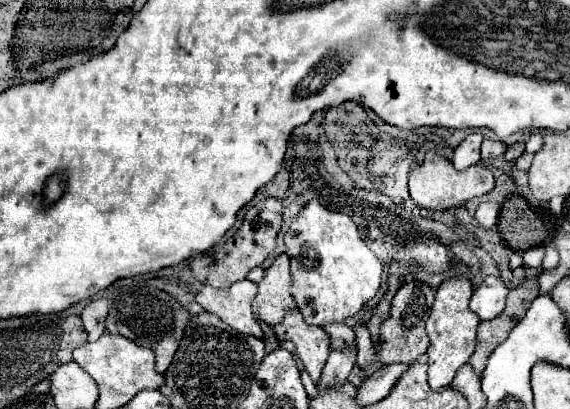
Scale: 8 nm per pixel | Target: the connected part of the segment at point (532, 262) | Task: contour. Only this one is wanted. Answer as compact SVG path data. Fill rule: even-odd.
M534 246L534 248L526 250L526 252L522 254L524 264L526 264L526 266L530 266L530 268L540 268L542 258L544 258L544 250L546 250L544 246Z

